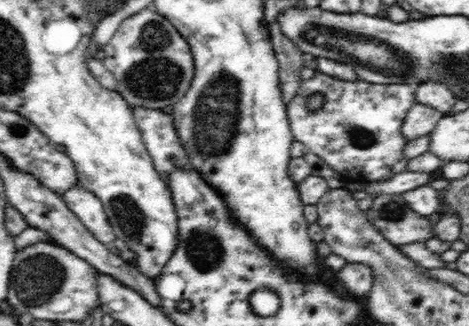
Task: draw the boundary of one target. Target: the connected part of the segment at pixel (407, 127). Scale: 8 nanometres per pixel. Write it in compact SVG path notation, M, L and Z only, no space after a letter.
M416 101L411 105L404 118L401 127L402 135L408 142L418 139L418 137L424 137L424 135L431 133L443 117L441 111Z

